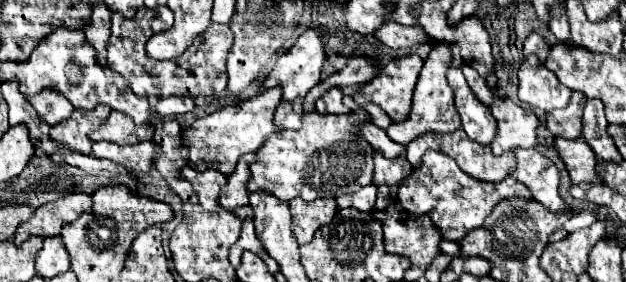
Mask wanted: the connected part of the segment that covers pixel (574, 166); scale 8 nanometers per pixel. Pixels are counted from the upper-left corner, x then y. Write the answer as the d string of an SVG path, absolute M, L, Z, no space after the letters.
M556 139L554 141L560 157L564 159L570 179L574 185L578 183L594 183L602 185L604 179L596 171L596 155L592 153L592 147L584 141L570 141L570 139Z

